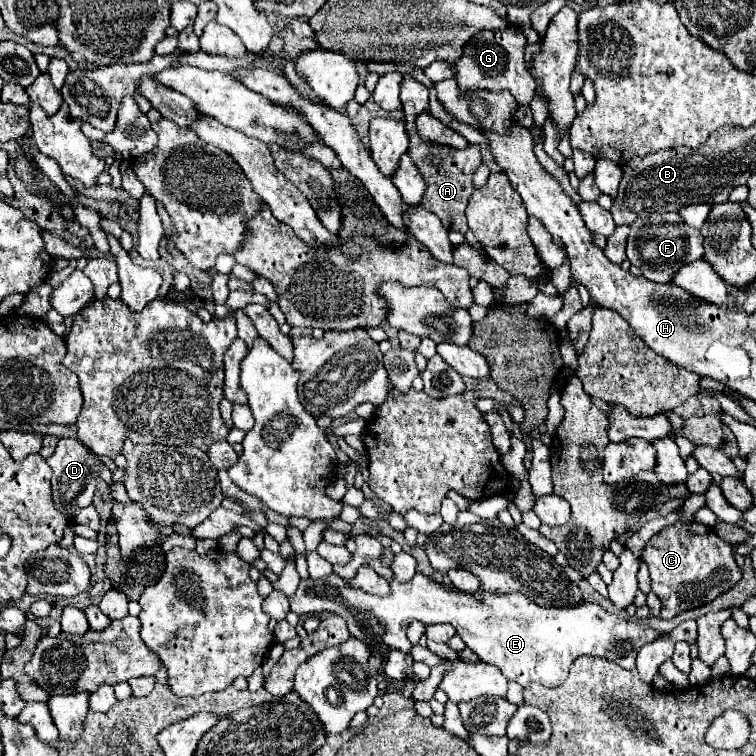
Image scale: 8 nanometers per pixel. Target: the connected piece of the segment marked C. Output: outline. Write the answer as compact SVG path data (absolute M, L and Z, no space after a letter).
M698 522L672 524L660 530L644 548L642 560L650 568L652 592L662 600L660 616L666 620L712 602L742 578L732 544L718 538L710 526Z

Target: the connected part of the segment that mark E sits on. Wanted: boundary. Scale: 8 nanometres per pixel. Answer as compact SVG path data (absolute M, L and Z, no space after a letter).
M420 572L412 578L412 582L404 582L404 584L392 582L390 586L392 586L392 594L388 598L376 598L376 596L372 596L360 588L352 588L346 578L340 578L336 574L330 574L326 578L318 578L318 580L308 578L308 580L302 580L296 594L290 596L290 608L298 616L320 614L320 612L340 614L346 620L348 630L354 638L358 638L366 644L381 643L390 646L390 648L408 652L408 654L410 654L412 644L406 640L406 628L412 620L420 620L422 624L444 624L444 622L448 622L462 636L466 646L472 648L480 656L482 662L500 668L508 680L514 680L520 686L528 686L532 682L548 686L548 688L560 686L566 680L568 668L572 666L572 662L584 654L600 656L600 658L604 656L608 660L614 660L624 670L634 670L638 650L644 644L650 644L662 636L662 632L658 632L654 628L642 626L640 622L624 620L622 616L610 614L602 606L590 604L590 602L584 602L576 608L540 608L530 598L524 598L524 594L488 594L488 592L484 592L484 602L478 602L476 594L452 592L452 590L444 588L442 584L422 576Z

